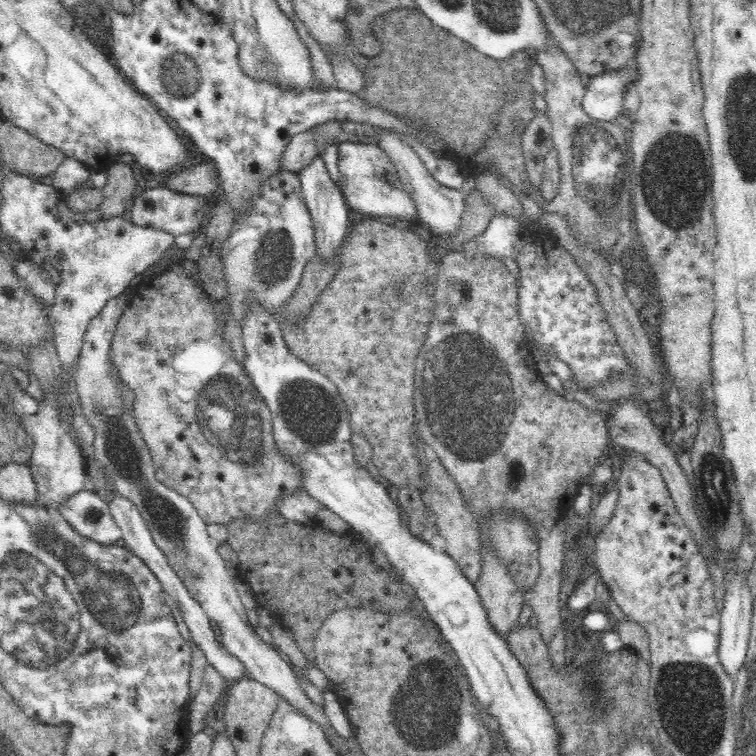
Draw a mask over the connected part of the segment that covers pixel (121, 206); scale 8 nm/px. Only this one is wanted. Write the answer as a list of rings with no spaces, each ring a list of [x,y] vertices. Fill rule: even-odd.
[[[125,153],[119,155],[117,161],[105,169],[108,182],[102,188],[104,198],[99,208],[102,212],[102,219],[122,217],[122,214],[130,209],[134,200],[134,188],[137,183],[132,170],[134,157]]]

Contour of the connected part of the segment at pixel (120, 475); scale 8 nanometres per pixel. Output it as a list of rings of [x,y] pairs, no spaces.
[[[130,288],[108,300],[100,314],[89,322],[75,366],[73,380],[79,395],[77,405],[82,409],[86,421],[94,428],[94,457],[102,463],[112,487],[118,489],[120,495],[139,508],[154,542],[166,555],[170,566],[182,579],[188,592],[199,602],[210,621],[216,621],[220,628],[221,645],[242,662],[248,678],[267,689],[274,690],[292,706],[303,710],[323,728],[327,738],[330,738],[334,734],[334,729],[325,710],[311,702],[303,692],[299,678],[292,671],[292,664],[274,646],[262,642],[255,628],[251,627],[247,610],[234,586],[233,577],[228,573],[224,559],[220,557],[217,544],[208,534],[207,525],[190,500],[156,479],[152,455],[138,431],[132,410],[122,406],[121,393],[110,375],[111,344],[116,324],[127,308],[128,299],[133,291],[134,289]]]

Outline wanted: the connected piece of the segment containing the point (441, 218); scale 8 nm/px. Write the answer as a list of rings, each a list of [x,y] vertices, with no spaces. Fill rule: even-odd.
[[[378,132],[374,136],[378,139],[376,145],[390,158],[400,176],[402,186],[410,193],[412,201],[416,203],[418,223],[427,225],[433,232],[435,239],[448,238],[450,234],[454,234],[456,228],[460,228],[465,212],[465,195],[462,189],[452,189],[440,185],[430,175],[418,154],[398,136],[391,133],[382,134],[382,132]]]

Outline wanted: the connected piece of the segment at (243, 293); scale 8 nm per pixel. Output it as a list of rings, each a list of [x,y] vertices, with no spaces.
[[[280,171],[275,176],[272,176],[266,183],[262,184],[260,192],[256,194],[256,198],[252,200],[253,208],[251,209],[250,215],[236,215],[235,222],[233,224],[228,238],[224,240],[222,244],[222,250],[220,250],[220,257],[222,257],[222,263],[224,263],[224,279],[226,279],[226,300],[229,306],[226,308],[228,315],[232,316],[237,323],[242,326],[243,318],[248,314],[248,308],[252,302],[258,302],[269,314],[277,317],[282,313],[284,306],[289,302],[293,292],[296,290],[298,283],[301,281],[305,266],[307,262],[316,255],[316,241],[314,238],[314,226],[313,221],[311,220],[312,216],[310,215],[307,204],[305,203],[303,194],[301,193],[301,184],[300,176],[298,173]]]

